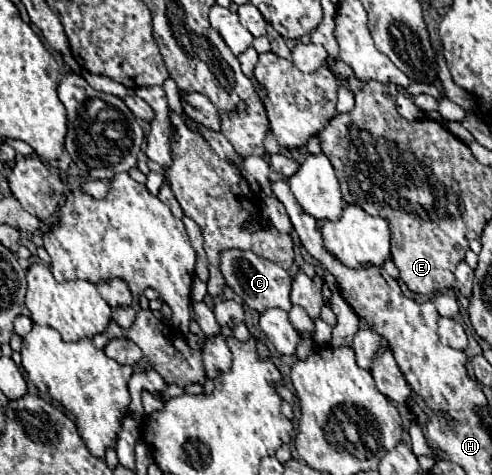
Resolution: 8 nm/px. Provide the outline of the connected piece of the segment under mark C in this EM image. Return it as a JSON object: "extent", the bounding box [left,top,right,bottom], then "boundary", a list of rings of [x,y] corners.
{"extent":[221,249,293,313],"boundary":[[[231,249],[221,253],[221,271],[225,275],[227,285],[247,303],[249,309],[255,309],[259,313],[279,307],[289,311],[291,309],[291,301],[289,301],[289,293],[291,293],[291,283],[293,277],[277,263],[263,259],[259,255],[255,255],[253,251],[241,251],[241,249]]]}

